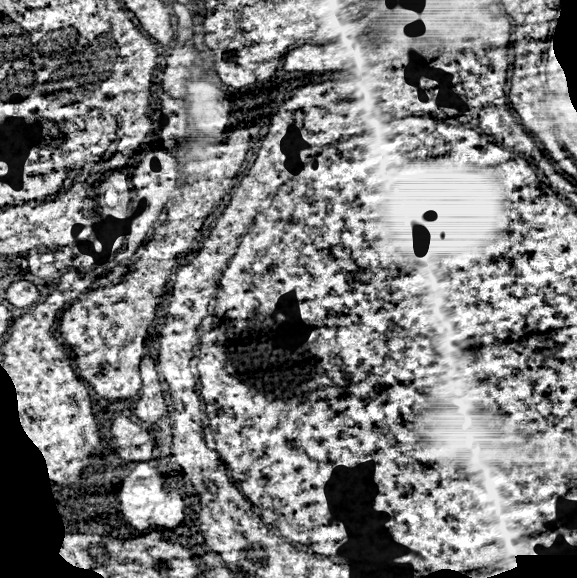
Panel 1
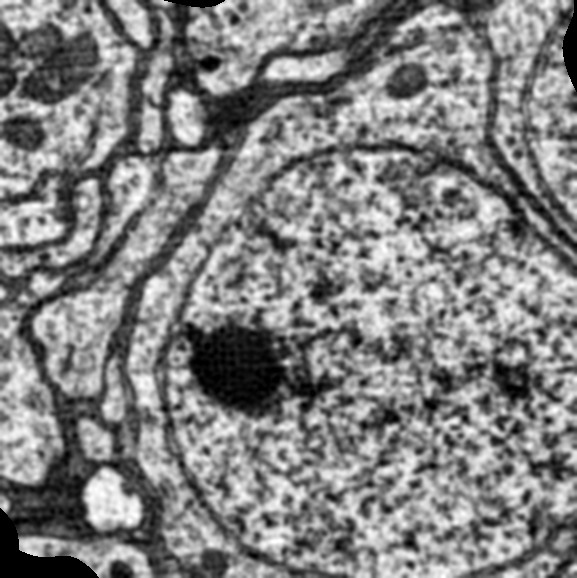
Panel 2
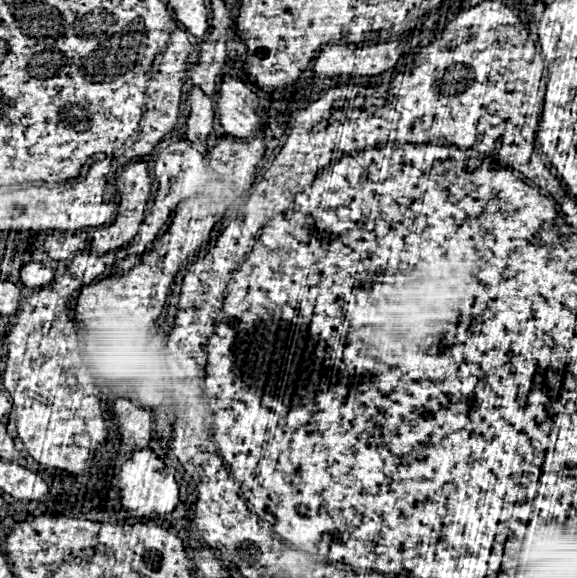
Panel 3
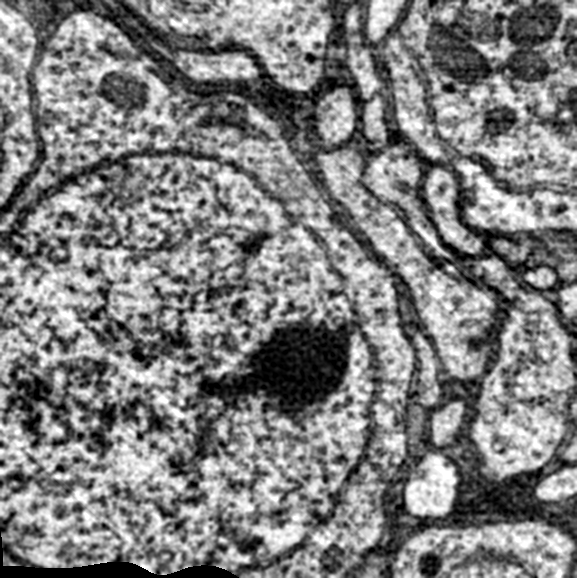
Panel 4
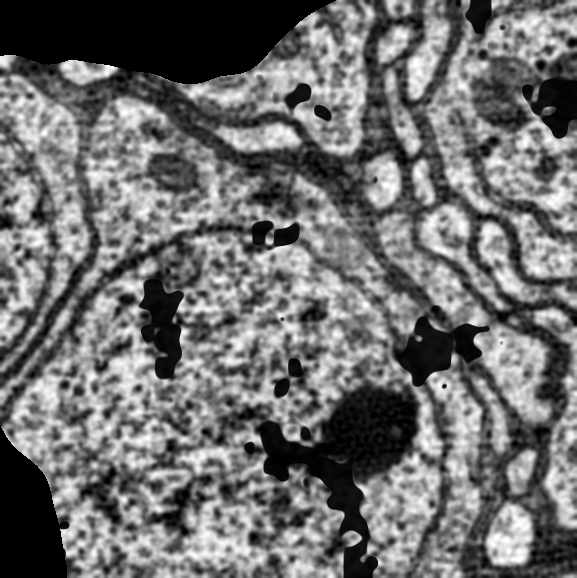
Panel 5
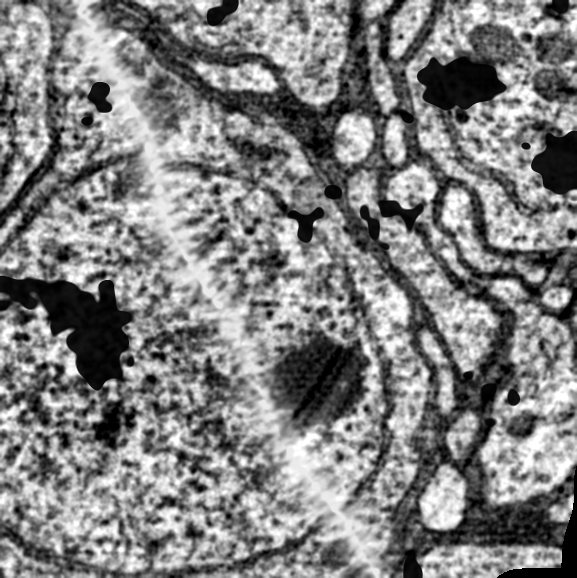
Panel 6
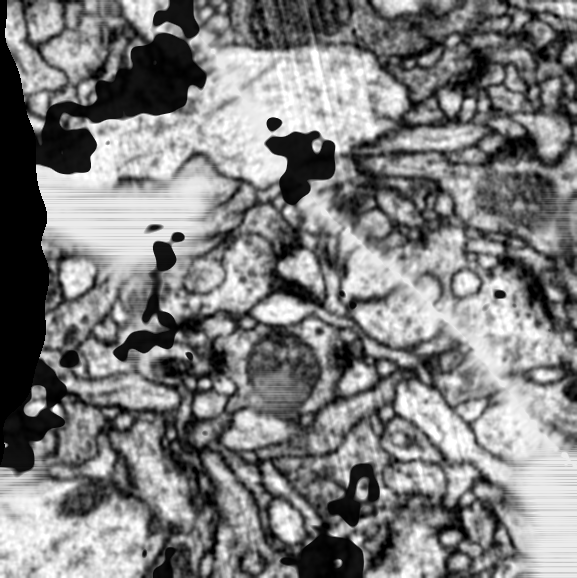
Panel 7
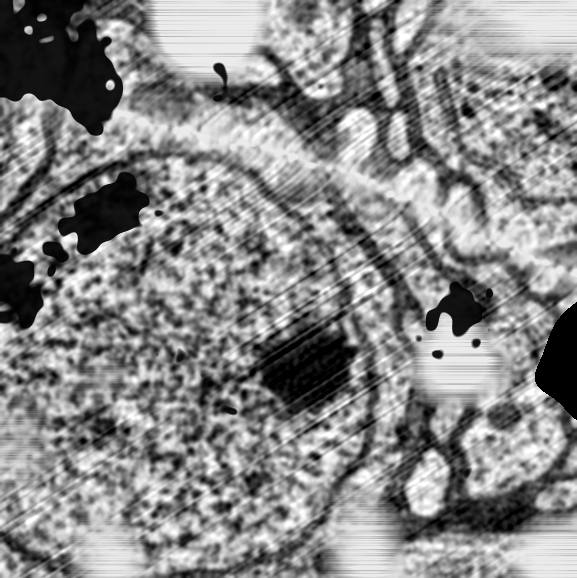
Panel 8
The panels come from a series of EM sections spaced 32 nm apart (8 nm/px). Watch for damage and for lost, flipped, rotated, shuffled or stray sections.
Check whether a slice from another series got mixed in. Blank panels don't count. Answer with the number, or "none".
7

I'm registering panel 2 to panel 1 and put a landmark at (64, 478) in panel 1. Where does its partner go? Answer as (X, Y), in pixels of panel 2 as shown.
(24, 478)

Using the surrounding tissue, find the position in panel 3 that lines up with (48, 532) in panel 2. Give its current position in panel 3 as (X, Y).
(81, 515)

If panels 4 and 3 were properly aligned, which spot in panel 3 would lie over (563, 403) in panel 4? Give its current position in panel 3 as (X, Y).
(17, 402)

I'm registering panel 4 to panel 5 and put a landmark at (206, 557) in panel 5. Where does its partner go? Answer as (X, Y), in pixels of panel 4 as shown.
(125, 479)

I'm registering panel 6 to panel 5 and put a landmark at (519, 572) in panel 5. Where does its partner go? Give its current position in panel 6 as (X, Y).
(451, 538)

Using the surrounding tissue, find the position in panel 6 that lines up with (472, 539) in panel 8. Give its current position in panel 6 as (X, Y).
(487, 551)

